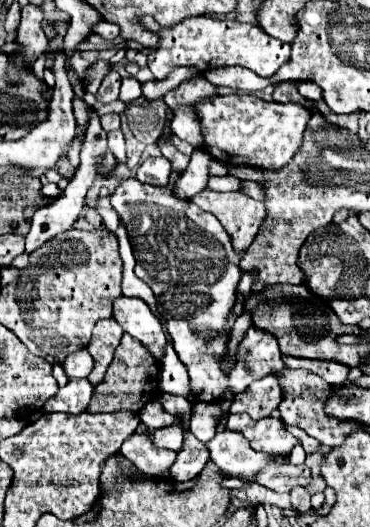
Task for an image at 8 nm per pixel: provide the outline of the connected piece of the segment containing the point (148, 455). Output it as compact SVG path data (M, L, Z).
M133 433L125 442L123 442L123 454L147 476L159 476L161 472L169 470L175 460L177 454L171 450L163 450L163 448L155 448L151 446L151 440L148 434Z

